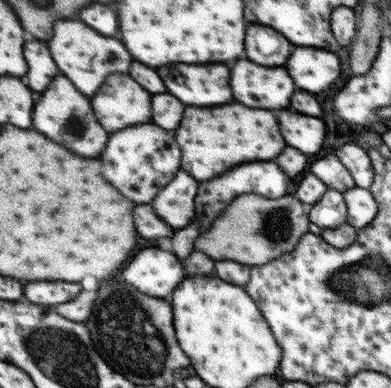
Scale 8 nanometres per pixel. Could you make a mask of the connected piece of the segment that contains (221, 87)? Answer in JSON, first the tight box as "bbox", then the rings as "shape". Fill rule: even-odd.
{"bbox":[157,64,233,106],"shape":[[[169,64],[157,68],[167,92],[189,106],[227,104],[233,100],[229,68],[223,64]]]}

